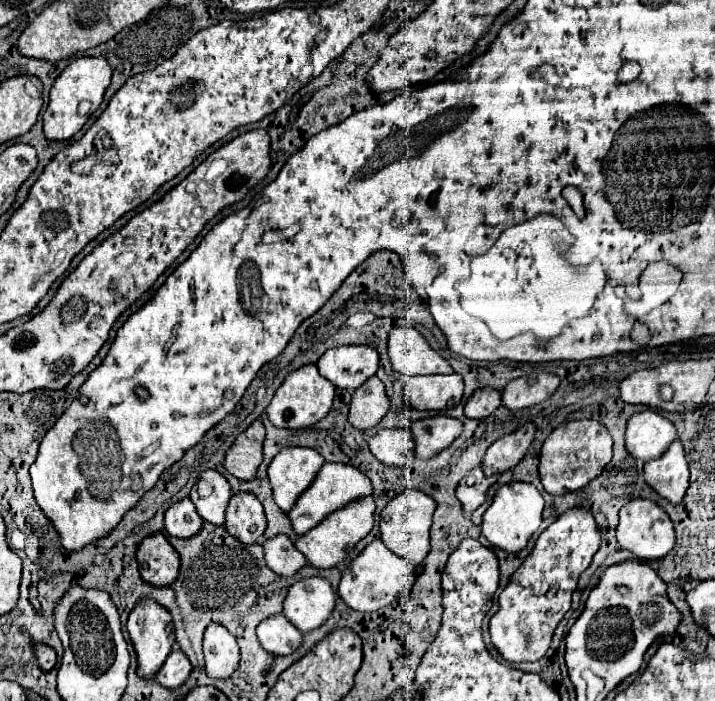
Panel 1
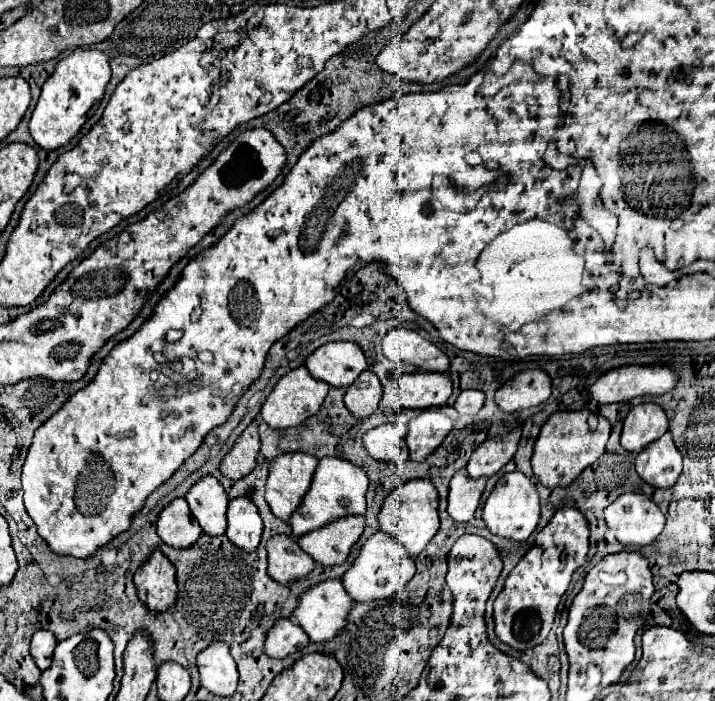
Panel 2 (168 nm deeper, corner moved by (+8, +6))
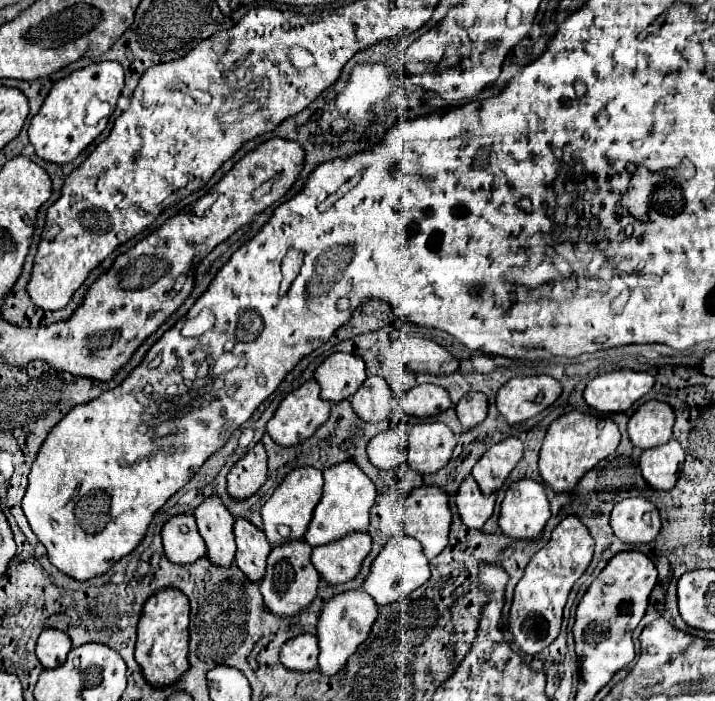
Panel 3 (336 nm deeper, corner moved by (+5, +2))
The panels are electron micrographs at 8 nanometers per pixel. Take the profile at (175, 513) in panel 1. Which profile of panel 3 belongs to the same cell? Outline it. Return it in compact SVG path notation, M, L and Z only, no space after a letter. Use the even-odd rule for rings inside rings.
M181 513L171 517L161 531L165 555L169 561L185 565L203 557L205 545L199 537L199 529L195 525L195 517L191 513Z

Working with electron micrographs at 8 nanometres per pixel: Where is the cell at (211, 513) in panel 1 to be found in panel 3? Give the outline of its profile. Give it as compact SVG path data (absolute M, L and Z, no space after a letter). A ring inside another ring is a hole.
M207 497L197 509L195 519L201 537L207 543L207 555L215 565L231 565L235 557L233 541L233 521L235 517L223 505L221 497Z

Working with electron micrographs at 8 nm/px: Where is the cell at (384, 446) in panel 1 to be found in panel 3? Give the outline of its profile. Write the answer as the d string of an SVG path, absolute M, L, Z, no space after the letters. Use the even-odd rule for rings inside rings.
M395 427L375 435L367 445L367 455L383 471L399 467L407 459L407 433Z

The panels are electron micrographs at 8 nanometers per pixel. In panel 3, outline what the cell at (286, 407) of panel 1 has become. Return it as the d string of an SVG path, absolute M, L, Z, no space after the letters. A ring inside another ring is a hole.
M311 379L285 395L273 419L267 423L267 433L283 447L297 445L299 441L311 437L311 433L315 433L315 429L327 421L329 413L331 403L321 401L319 383Z

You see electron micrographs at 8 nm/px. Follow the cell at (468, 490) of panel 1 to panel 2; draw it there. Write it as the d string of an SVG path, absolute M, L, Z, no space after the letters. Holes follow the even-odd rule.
M460 469L450 481L448 513L454 521L470 523L480 505L480 497L486 489L486 479L472 479L466 469Z

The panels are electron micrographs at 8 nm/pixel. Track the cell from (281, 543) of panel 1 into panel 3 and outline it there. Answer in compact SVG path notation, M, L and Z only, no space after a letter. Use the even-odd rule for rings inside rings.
M287 541L271 549L267 559L267 571L265 571L265 577L261 579L261 593L271 613L289 617L305 609L315 599L319 581L321 581L321 575L311 563L311 547L305 541Z

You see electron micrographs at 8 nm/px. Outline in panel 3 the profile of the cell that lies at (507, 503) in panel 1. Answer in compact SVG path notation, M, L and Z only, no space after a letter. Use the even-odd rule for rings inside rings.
M533 479L513 481L505 493L499 513L503 535L513 539L535 539L551 517L545 487Z

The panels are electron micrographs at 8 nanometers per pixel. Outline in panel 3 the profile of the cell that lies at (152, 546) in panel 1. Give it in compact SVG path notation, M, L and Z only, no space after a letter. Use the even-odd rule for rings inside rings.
M175 587L159 589L151 595L141 611L141 619L137 625L137 647L135 659L143 669L145 679L155 685L171 685L175 683L181 673L189 669L187 663L187 643L189 643L189 599Z

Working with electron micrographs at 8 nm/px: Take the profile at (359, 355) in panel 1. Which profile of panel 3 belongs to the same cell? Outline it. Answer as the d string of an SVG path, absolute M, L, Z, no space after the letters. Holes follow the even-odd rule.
M333 353L317 369L315 379L321 385L321 399L349 399L365 381L365 361L351 353Z

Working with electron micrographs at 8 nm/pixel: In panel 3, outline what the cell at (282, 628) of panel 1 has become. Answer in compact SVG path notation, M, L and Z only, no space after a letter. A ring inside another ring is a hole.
M301 633L293 639L289 639L279 653L279 661L287 669L295 671L311 671L317 667L317 637L311 633Z

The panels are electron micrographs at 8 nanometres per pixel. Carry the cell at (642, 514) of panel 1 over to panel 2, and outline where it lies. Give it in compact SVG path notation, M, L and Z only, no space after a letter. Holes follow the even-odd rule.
M624 493L604 509L608 527L626 547L650 545L664 529L666 517L660 507L640 493Z

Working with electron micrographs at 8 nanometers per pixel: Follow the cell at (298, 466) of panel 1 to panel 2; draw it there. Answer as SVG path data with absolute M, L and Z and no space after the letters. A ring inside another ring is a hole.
M284 453L274 459L268 481L266 481L266 501L268 501L268 507L274 513L274 517L278 517L280 521L286 521L286 523L290 521L290 515L300 507L304 495L310 489L316 465L318 465L318 459L312 455L306 455L306 453Z

